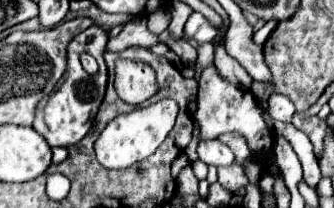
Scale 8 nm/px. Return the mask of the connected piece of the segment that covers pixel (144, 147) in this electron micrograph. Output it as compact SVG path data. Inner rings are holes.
M162 99L144 109L136 109L132 113L124 113L122 117L116 117L110 125L106 125L106 129L100 133L100 137L94 143L98 163L106 169L126 169L150 157L172 131L172 117L176 115L178 115L176 101ZM118 161L128 161L128 163L118 163Z

